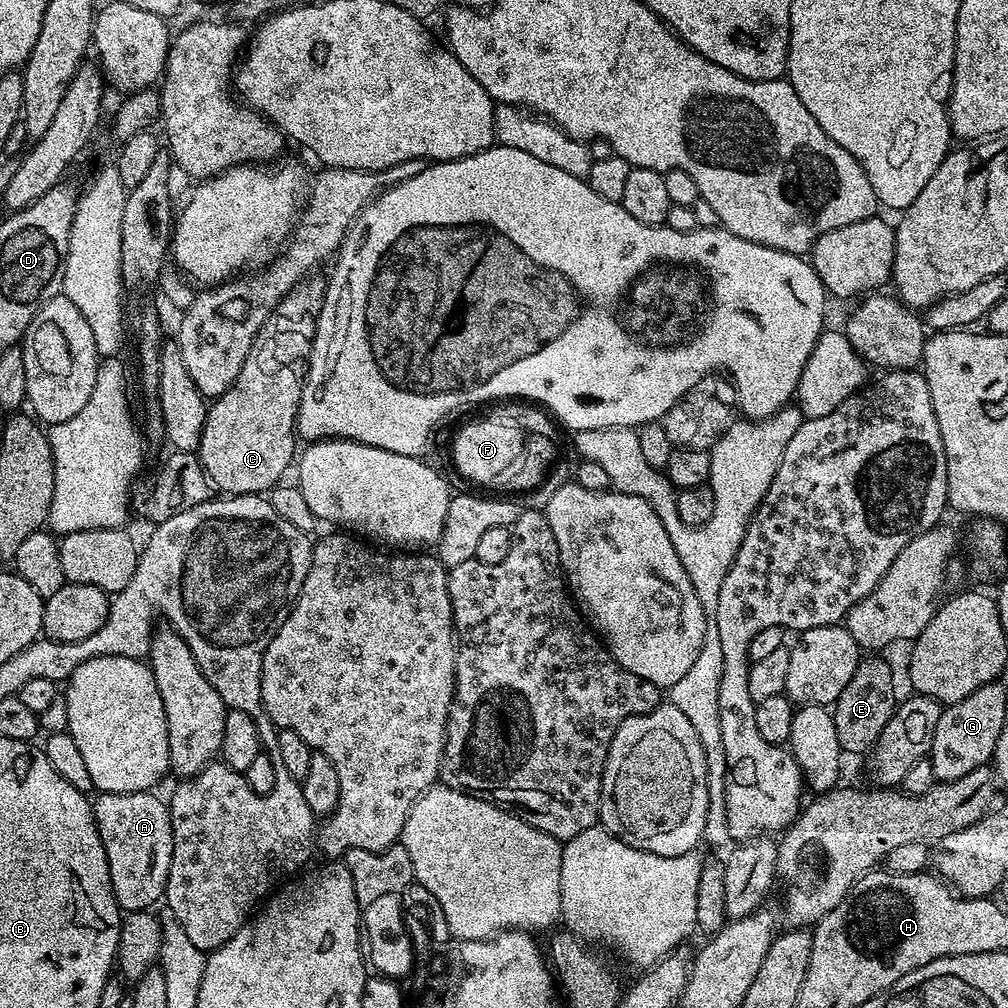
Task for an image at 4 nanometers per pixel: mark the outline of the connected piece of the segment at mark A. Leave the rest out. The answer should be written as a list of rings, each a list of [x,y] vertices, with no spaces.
[[[155,791],[102,792],[92,804],[92,821],[104,847],[108,884],[116,907],[125,913],[143,912],[161,903],[172,861],[172,814]]]

